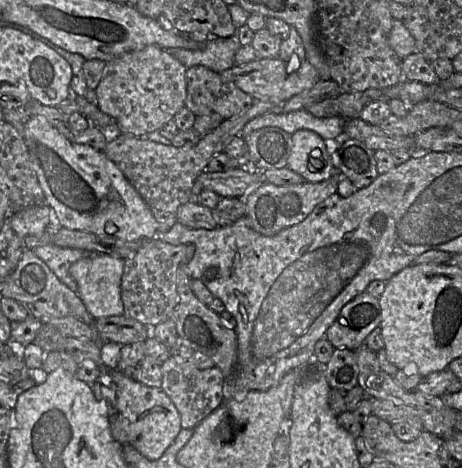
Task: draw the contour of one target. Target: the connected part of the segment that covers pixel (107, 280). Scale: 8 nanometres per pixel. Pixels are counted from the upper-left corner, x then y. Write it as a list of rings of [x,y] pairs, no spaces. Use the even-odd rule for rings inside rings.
[[[89,253],[88,256],[70,266],[69,274],[78,286],[77,295],[94,319],[124,315],[124,305],[121,298],[124,262],[125,260],[118,256]]]

